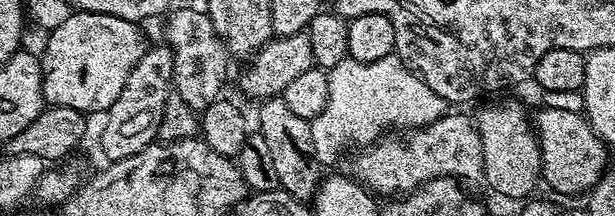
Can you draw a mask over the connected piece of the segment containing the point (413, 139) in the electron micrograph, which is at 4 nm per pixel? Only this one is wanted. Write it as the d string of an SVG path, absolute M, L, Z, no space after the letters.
M447 114L441 116L436 122L432 122L423 128L412 128L401 134L386 134L374 141L373 144L363 147L358 156L358 173L356 179L359 184L370 189L379 197L394 198L399 194L409 194L419 186L438 182L441 176L455 176L458 180L483 179L482 167L484 166L484 154L480 146L480 134L478 125L473 119L466 116L453 116Z

